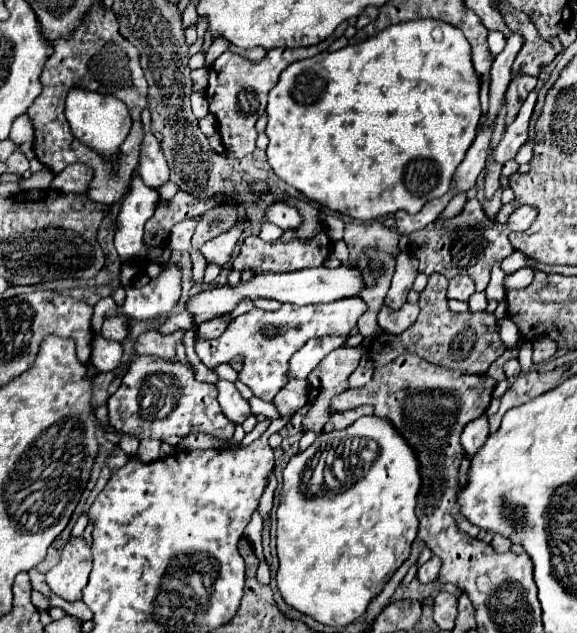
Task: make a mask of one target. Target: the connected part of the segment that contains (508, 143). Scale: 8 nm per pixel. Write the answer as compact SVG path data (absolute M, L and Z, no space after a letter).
M533 90L533 92L527 96L527 100L525 100L525 104L521 106L521 110L519 110L515 122L507 126L507 132L505 132L503 140L499 142L497 150L493 152L493 156L495 156L497 162L505 164L507 160L513 160L515 154L517 154L517 150L527 142L527 138L529 138L529 120L531 120L531 116L533 116L535 104L537 104L537 90Z

